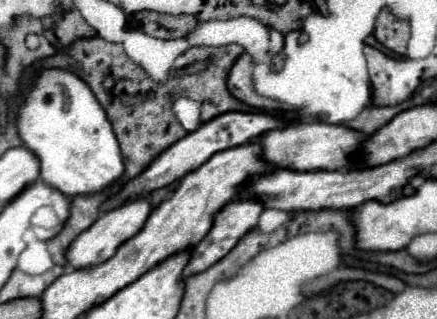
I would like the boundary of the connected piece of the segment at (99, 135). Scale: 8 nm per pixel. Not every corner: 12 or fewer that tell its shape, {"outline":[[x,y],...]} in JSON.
{"outline":[[45,70],[17,118],[39,180],[95,194],[125,172],[91,88]]}

